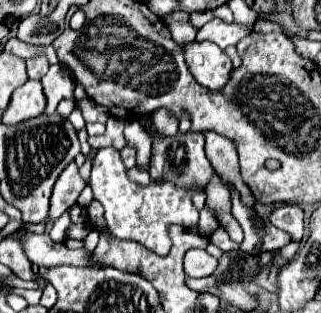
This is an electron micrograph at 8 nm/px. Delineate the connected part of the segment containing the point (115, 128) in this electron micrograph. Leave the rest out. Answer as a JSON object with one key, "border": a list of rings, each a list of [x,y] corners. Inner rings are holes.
{"border":[[[109,118],[107,122],[107,130],[103,136],[91,136],[89,138],[89,144],[91,148],[105,148],[105,146],[115,146],[115,148],[125,148],[125,136],[123,136],[123,128],[125,128],[125,122],[123,120],[117,120],[117,118]]]}

